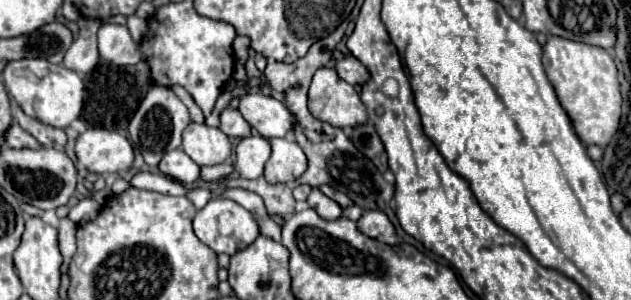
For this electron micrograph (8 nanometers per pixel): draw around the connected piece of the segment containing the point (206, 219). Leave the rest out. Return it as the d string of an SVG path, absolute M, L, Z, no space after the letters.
M216 197L216 199L210 199L206 203L206 207L196 213L196 217L194 217L194 233L212 251L234 255L236 251L248 247L258 237L258 225L256 225L254 217L244 207L236 205L230 199Z

